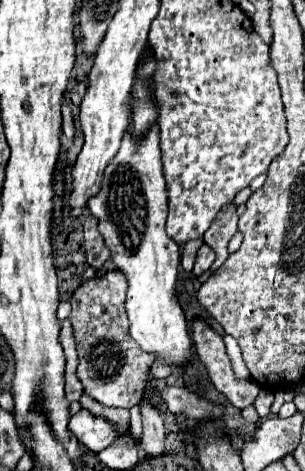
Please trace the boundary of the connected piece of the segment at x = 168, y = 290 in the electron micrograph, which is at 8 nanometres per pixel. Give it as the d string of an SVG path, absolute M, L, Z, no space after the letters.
M152 126L140 142L132 140L128 128L122 148L104 172L102 190L92 196L88 210L100 220L98 228L112 250L112 262L128 278L126 312L130 318L130 336L144 352L152 352L158 358L184 366L192 358L192 344L184 312L176 300L180 248L164 230L168 216L168 192L162 176L158 142L158 126Z

